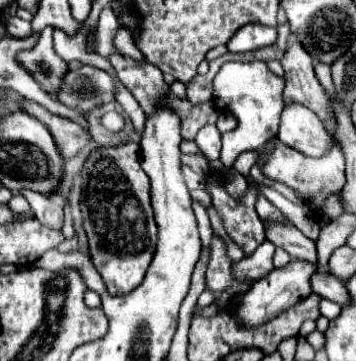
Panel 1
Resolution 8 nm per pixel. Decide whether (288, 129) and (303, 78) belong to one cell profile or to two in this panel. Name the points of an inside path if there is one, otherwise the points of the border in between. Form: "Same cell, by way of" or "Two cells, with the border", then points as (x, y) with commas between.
Two cells, with the border (285, 105), (290, 105), (291, 102), (293, 104), (305, 105), (308, 109), (313, 109), (313, 112), (320, 119)

